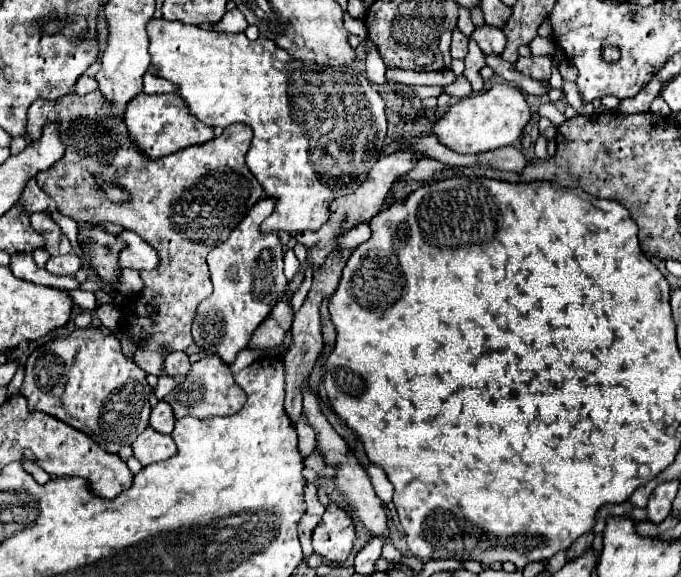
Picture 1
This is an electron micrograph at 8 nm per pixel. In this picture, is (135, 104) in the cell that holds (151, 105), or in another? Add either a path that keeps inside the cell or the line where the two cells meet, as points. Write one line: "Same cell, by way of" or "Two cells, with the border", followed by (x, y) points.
Same cell, by way of (143, 107)

